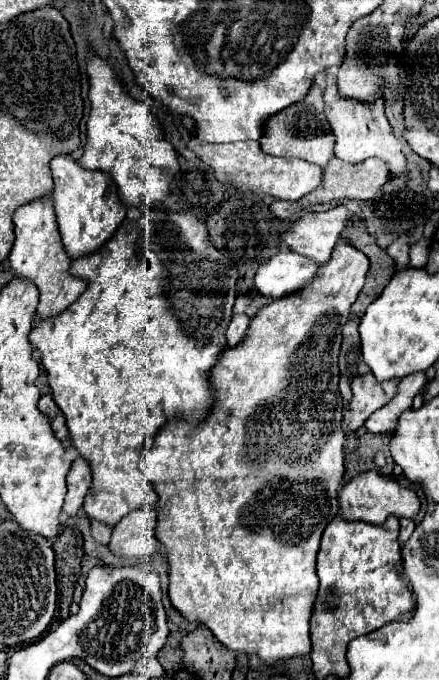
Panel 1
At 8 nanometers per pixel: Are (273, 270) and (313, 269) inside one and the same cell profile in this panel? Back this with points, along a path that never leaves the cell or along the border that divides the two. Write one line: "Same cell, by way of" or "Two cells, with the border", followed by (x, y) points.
Same cell, by way of (309, 271)

